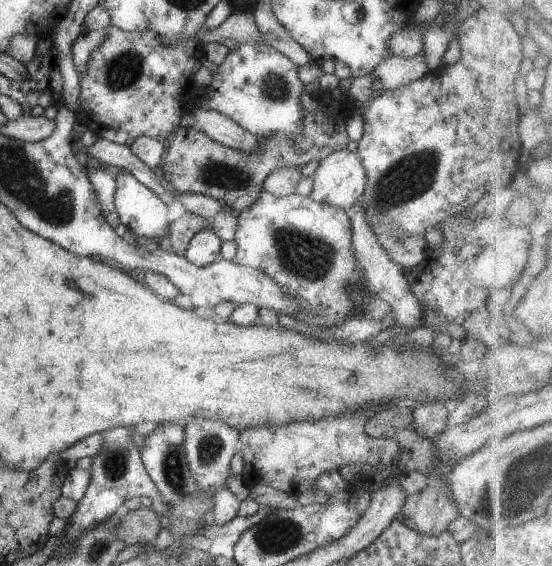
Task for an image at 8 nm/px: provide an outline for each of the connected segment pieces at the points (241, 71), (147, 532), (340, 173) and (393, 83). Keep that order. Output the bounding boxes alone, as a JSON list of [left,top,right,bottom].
[[202,42,304,139],[115,506,160,545],[313,149,367,212],[372,54,429,90]]

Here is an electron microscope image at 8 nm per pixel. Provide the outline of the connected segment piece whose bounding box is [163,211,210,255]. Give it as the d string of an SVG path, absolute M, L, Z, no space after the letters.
M186 211L170 224L169 235L163 245L177 255L182 255L189 247L192 237L206 228L210 228L210 223L205 218Z

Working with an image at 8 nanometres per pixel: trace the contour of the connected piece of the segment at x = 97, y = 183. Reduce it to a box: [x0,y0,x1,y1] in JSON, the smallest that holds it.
[88,163,123,229]

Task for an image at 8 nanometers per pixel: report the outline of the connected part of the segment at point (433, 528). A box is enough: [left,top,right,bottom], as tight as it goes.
[400,489,459,537]

